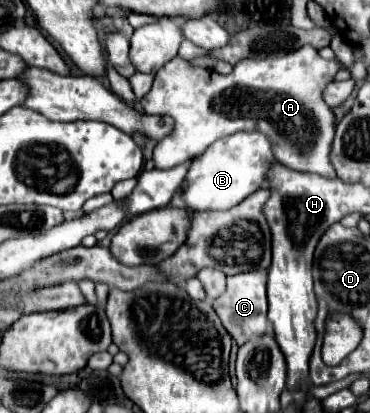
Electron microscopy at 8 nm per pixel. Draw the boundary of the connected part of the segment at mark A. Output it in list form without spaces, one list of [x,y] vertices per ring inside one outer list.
[[[303,45],[283,57],[243,59],[229,75],[211,69],[191,67],[181,57],[171,59],[155,73],[151,91],[141,99],[149,115],[169,115],[175,119],[173,133],[163,137],[153,151],[157,169],[169,169],[185,163],[209,145],[237,131],[259,127],[275,143],[275,157],[281,165],[295,171],[311,171],[323,177],[337,177],[329,161],[335,133],[335,117],[323,103],[323,87],[333,81],[337,61],[325,61],[317,49]]]

